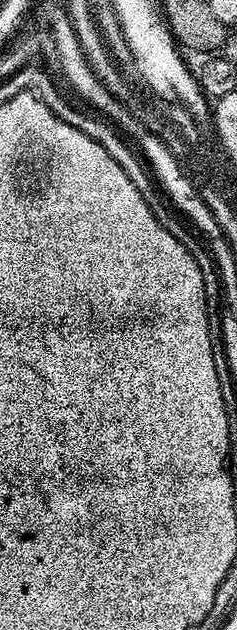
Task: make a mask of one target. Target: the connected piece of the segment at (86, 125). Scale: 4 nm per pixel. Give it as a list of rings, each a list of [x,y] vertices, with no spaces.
[[[66,97],[60,98],[59,101],[51,100],[49,106],[54,114],[60,119],[64,119],[64,123],[68,123],[68,127],[76,127],[76,131],[84,131],[84,135],[96,139],[96,143],[100,143],[100,147],[104,147],[104,151],[108,151],[108,155],[112,155],[112,159],[116,159],[116,163],[120,163],[124,175],[128,175],[128,179],[132,179],[132,184],[136,187],[136,191],[140,191],[140,195],[144,195],[144,203],[148,203],[148,207],[152,207],[156,219],[165,229],[172,231],[172,235],[176,235],[176,239],[180,239],[180,243],[184,243],[184,247],[188,247],[192,259],[196,259],[196,263],[200,267],[200,275],[204,275],[204,293],[206,295],[206,300],[204,301],[204,315],[209,319],[210,305],[217,304],[218,302],[214,301],[213,277],[219,270],[209,272],[209,262],[205,260],[209,253],[208,250],[204,250],[201,246],[201,240],[196,236],[195,230],[168,204],[166,197],[160,192],[158,185],[155,184],[154,178],[148,172],[142,157],[123,140],[118,129],[116,129],[110,121],[103,119],[101,116],[95,115],[85,108],[82,108],[83,110],[77,109],[77,107]]]

